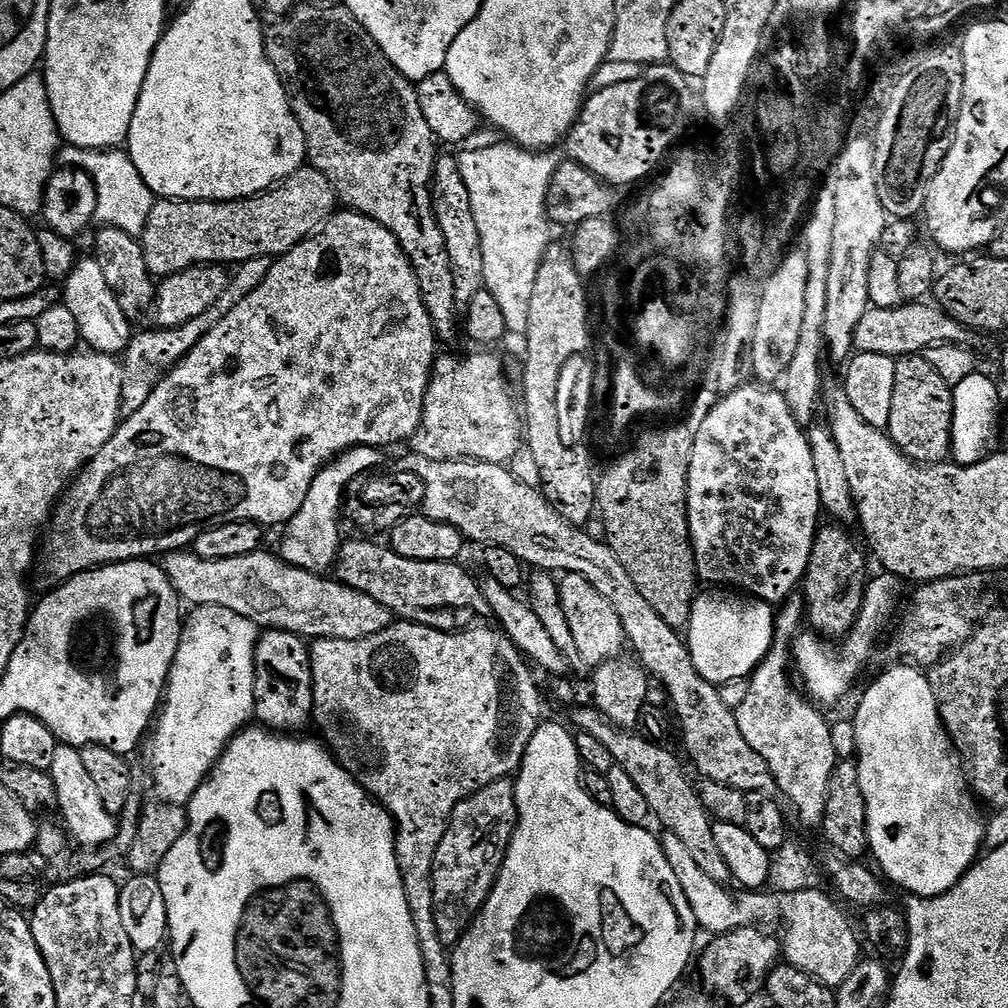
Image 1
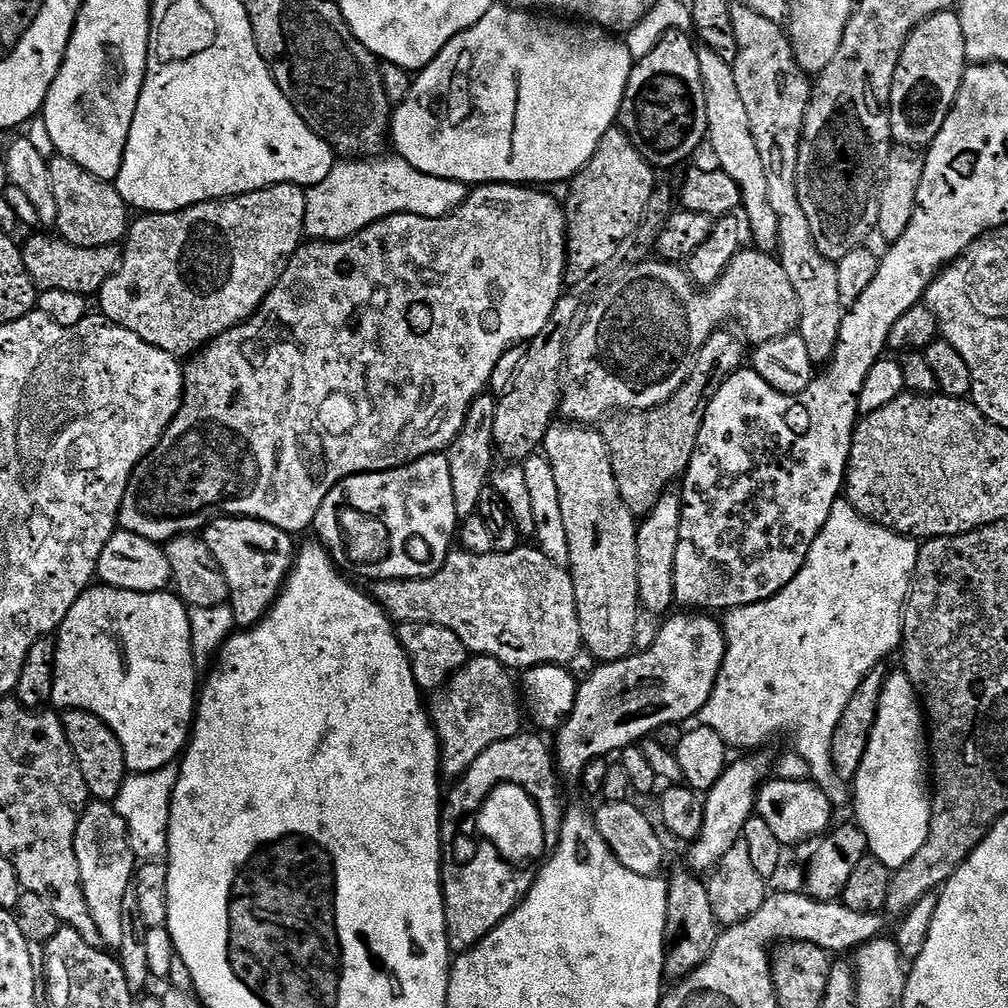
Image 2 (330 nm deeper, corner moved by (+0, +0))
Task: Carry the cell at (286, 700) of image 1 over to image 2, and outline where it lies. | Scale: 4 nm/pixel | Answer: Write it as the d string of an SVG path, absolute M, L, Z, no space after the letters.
M218 516L203 529L202 538L226 578L237 629L256 627L272 611L272 605L280 599L288 582L298 551L297 545L292 545L293 537L278 530L278 526L252 520L249 516Z

